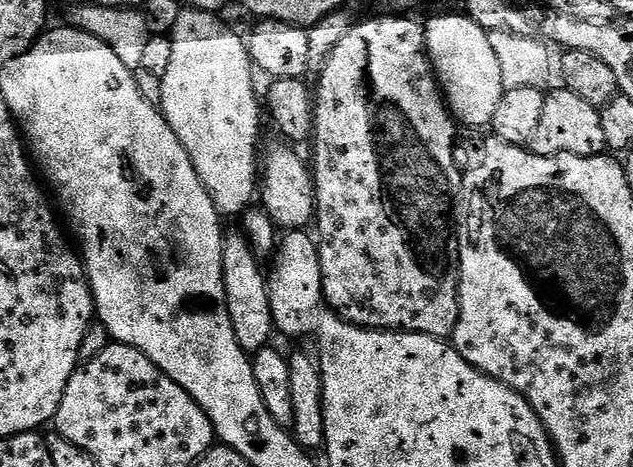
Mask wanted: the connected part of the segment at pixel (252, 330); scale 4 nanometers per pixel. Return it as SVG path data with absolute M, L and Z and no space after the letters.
M226 234L223 249L223 285L225 286L225 308L229 310L231 325L239 345L247 353L256 353L270 346L272 335L275 335L273 314L269 304L269 284L266 272L261 272L259 256L244 234Z

